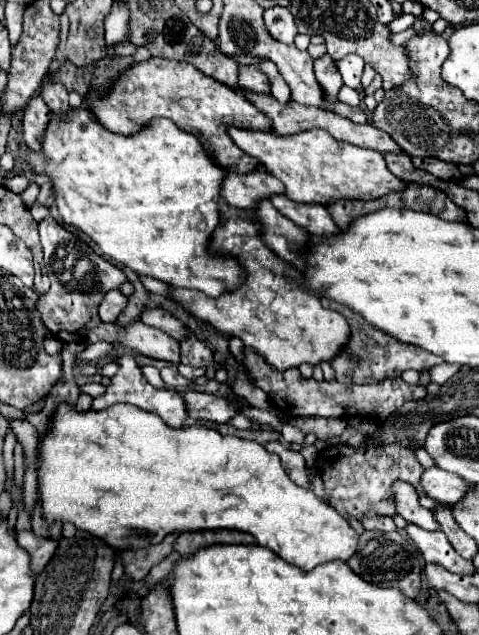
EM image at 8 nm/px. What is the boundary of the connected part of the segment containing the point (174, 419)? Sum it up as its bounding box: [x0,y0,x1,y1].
[93,355,187,427]

